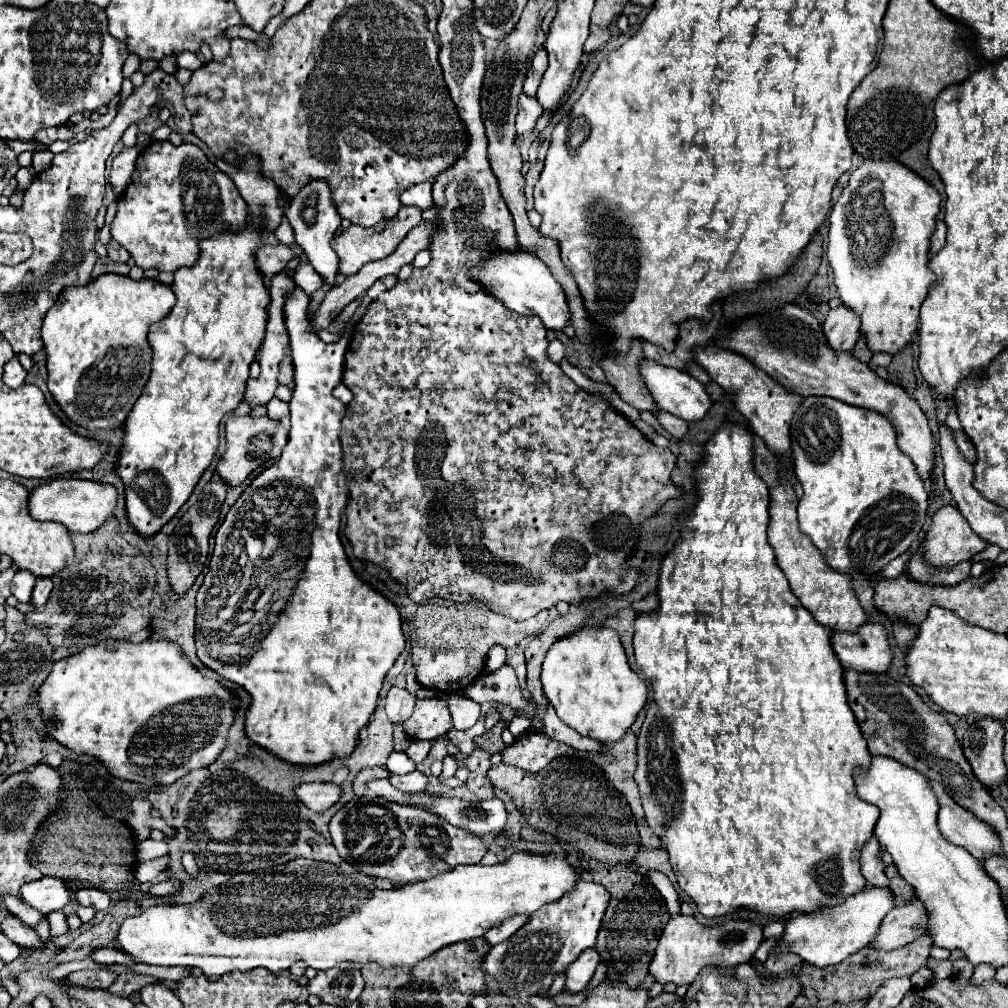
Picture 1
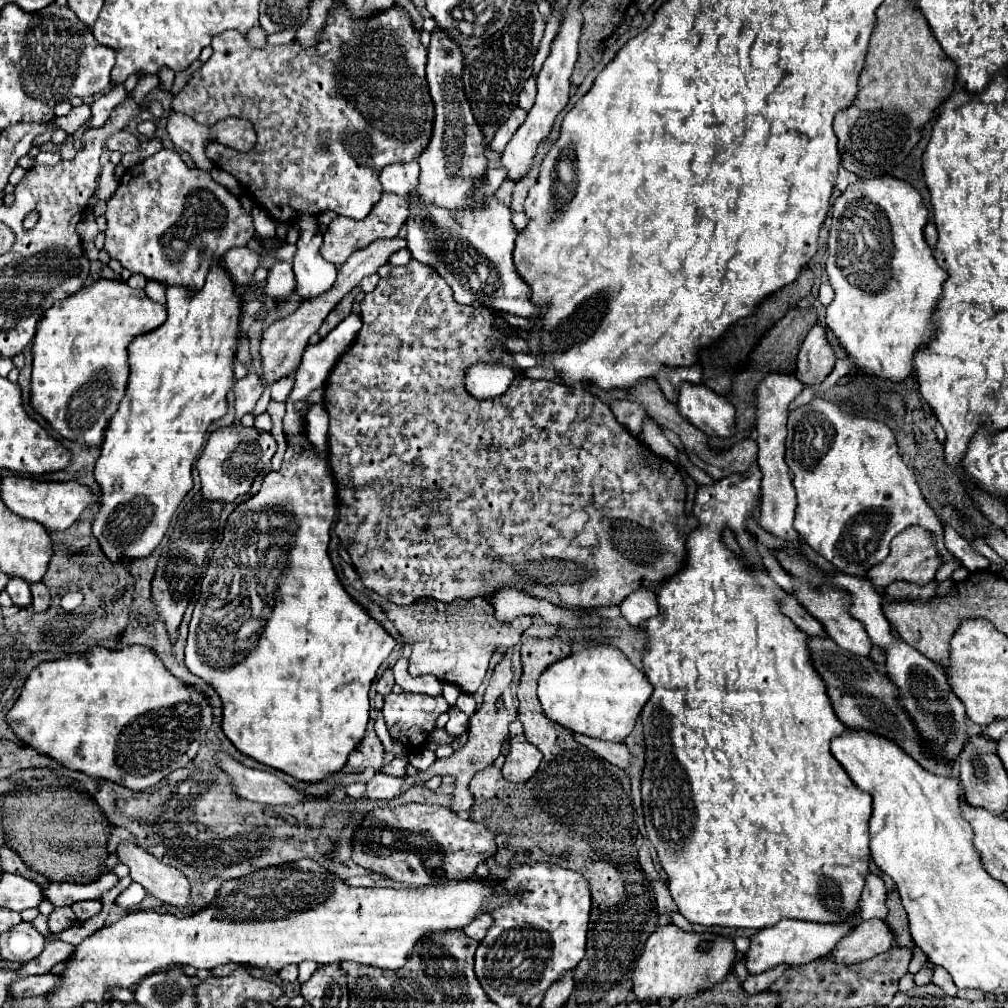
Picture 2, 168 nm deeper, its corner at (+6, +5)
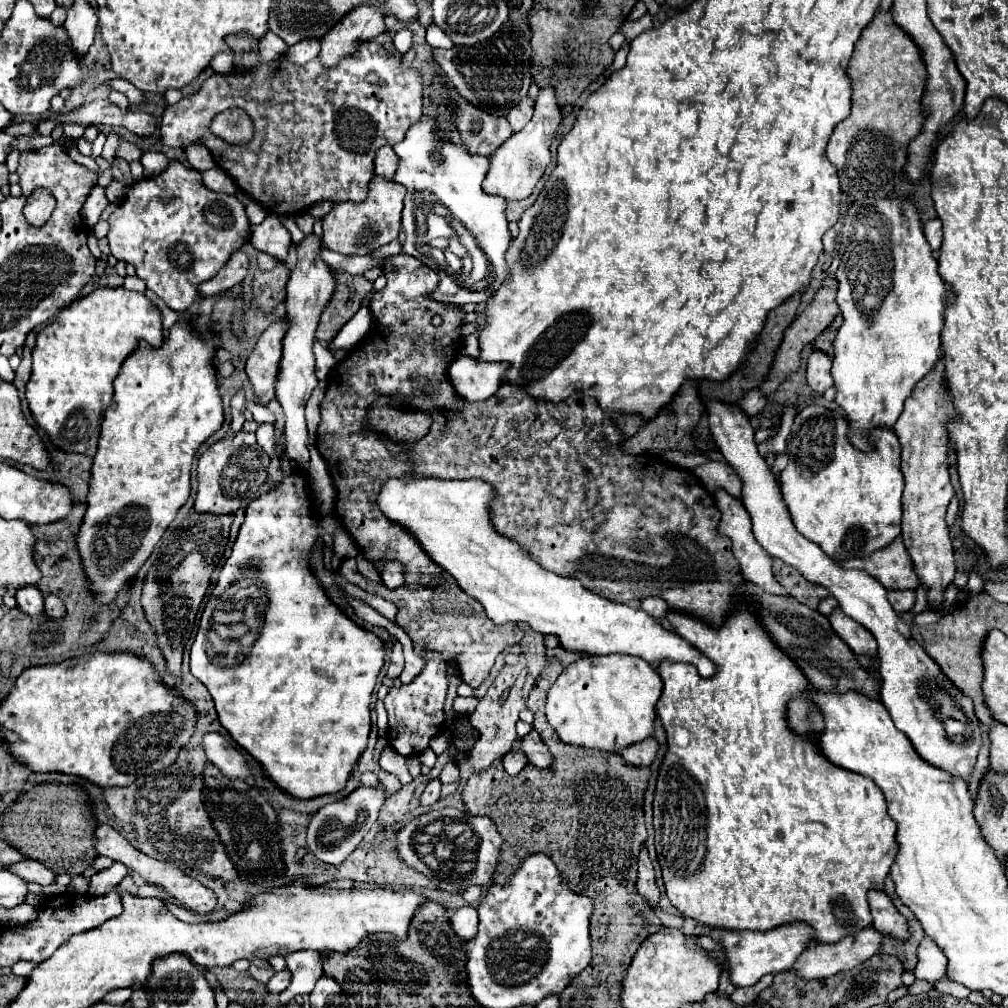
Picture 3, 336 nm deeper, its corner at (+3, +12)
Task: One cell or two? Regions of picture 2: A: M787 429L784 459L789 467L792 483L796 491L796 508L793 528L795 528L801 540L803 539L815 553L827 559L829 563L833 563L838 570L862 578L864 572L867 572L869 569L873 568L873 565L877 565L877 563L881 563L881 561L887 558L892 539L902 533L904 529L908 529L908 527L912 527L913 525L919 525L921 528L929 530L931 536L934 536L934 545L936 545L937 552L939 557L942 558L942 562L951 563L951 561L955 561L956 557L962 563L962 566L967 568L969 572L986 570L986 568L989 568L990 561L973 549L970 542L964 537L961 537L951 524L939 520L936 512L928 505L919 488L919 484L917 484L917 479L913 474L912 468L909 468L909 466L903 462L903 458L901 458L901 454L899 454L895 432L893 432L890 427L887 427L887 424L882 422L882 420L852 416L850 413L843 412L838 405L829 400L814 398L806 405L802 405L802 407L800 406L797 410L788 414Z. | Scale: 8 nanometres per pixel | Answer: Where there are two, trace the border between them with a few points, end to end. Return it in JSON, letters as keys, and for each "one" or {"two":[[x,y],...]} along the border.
{"A":{"two":[[944,523],[942,530],[943,544],[955,556]]}}

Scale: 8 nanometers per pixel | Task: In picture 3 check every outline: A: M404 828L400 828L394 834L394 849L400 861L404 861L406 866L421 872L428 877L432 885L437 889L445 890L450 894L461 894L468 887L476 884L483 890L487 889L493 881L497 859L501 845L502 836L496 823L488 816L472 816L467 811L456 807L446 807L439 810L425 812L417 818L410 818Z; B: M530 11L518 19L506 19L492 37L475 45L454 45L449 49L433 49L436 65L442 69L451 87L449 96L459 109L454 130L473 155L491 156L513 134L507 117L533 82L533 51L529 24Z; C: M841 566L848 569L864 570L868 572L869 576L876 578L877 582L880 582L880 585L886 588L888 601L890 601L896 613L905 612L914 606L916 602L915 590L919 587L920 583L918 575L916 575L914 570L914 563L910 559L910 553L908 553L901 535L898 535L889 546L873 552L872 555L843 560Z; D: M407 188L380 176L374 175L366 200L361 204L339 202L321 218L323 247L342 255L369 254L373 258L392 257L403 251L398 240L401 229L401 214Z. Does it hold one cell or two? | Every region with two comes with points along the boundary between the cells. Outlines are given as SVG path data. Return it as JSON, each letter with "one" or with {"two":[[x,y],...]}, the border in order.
{"A":"one","B":{"two":[[451,87],[468,102],[476,105],[483,111],[506,117]]},"C":{"two":[[914,590],[906,588],[889,589],[887,591]]},"D":{"two":[[397,239],[392,239],[375,247],[370,252],[371,254]]}}

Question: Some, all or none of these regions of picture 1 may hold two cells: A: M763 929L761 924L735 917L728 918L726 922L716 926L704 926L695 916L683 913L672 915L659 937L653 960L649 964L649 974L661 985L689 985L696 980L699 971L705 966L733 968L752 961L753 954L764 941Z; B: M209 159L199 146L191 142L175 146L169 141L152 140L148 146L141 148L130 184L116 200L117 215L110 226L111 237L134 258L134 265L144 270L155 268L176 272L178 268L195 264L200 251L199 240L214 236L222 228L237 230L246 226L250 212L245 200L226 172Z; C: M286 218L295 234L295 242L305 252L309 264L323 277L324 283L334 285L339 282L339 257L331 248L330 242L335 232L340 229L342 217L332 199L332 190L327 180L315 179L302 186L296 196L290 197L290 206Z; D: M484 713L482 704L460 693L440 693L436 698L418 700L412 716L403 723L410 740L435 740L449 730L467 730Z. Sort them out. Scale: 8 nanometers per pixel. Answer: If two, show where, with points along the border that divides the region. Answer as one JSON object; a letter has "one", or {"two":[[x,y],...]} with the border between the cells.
{"A":"one","B":"one","C":"one","D":{"two":[[438,696],[447,704],[451,723],[454,727]]}}

